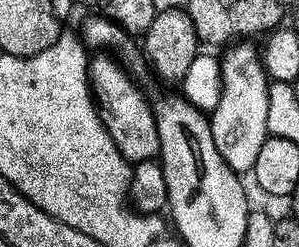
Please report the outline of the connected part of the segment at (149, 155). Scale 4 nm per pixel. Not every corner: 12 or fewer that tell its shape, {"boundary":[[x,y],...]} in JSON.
{"boundary":[[110,55],[90,61],[101,122],[132,166],[158,161],[152,101]]}

